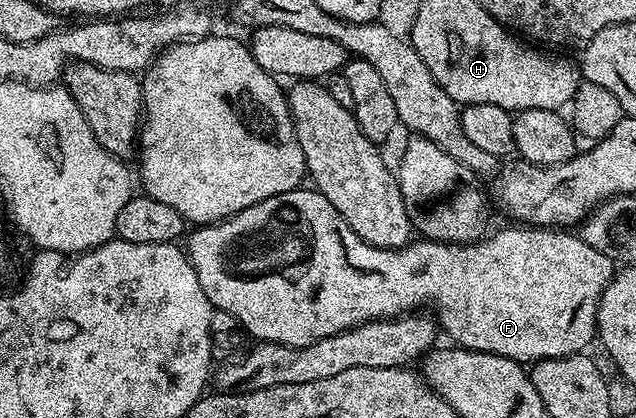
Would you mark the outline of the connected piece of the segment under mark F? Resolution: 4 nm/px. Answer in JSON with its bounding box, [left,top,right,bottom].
[186,187,614,363]

